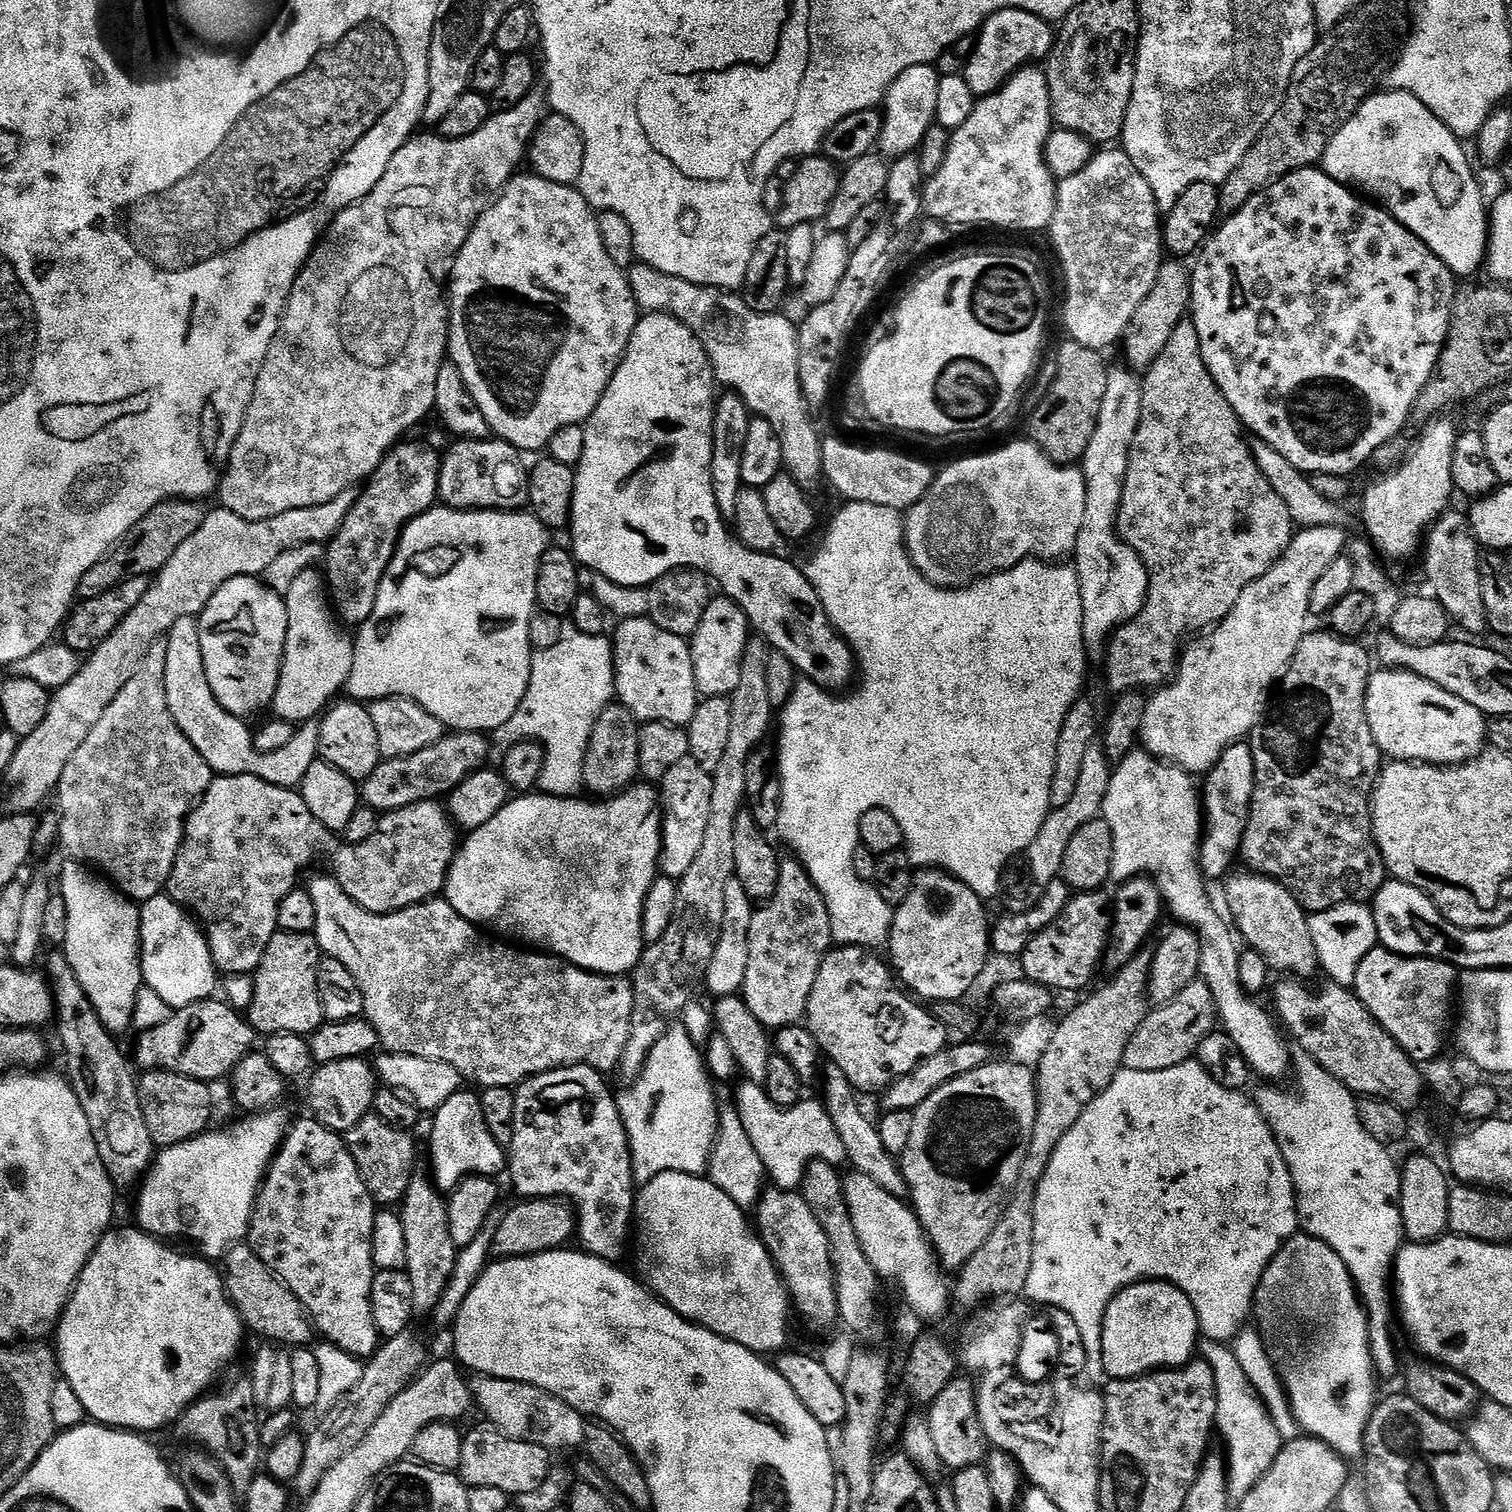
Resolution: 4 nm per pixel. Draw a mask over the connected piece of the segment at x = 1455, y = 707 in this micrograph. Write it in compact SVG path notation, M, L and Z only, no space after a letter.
M1381 667L1373 671L1366 690L1366 718L1370 722L1374 742L1378 742L1381 753L1392 760L1451 766L1473 760L1486 747L1486 717L1483 712L1470 706L1470 702L1462 702L1462 698L1442 690L1442 686L1408 672L1405 668Z

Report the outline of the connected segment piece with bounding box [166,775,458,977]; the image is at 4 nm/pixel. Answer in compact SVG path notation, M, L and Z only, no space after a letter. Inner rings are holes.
M217 775L210 782L210 786L205 790L204 795L196 801L192 811L188 814L187 820L184 822L184 837L180 843L178 858L174 862L174 870L170 870L166 895L174 903L187 909L202 925L204 934L208 937L210 954L212 955L212 961L216 964L217 973L223 974L225 977L246 976L255 973L256 967L262 962L262 954L266 954L266 946L270 946L270 938L274 938L274 934L278 931L278 906L282 906L282 898L286 898L286 894L290 894L298 887L299 880L296 879L299 878L300 872L306 871L323 852L328 852L327 871L342 886L342 890L346 890L346 894L350 894L350 898L354 898L354 902L358 902L358 906L362 906L374 914L386 914L387 912L397 912L403 908L420 904L423 900L431 900L443 893L444 886L448 882L448 871L458 851L456 835L458 835L458 829L453 824L452 817L448 815L447 807L439 799L435 799L423 800L405 808L395 808L393 812L383 813L376 821L374 834L370 834L370 838L366 838L366 842L346 844L334 838L333 833L328 832L326 826L322 826L322 822L318 822L318 818L314 818L314 814L310 814L310 806L306 806L306 802L297 789L274 786L256 776Z

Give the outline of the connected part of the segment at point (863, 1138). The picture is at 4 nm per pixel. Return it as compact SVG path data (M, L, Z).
M829 1063L822 1072L822 1085L824 1084L824 1096L822 1103L827 1108L830 1118L833 1119L834 1127L838 1130L838 1135L842 1138L842 1143L848 1155L847 1163L855 1171L866 1174L866 1178L871 1178L873 1182L878 1182L882 1190L890 1190L890 1194L904 1198L908 1196L908 1187L904 1181L904 1173L898 1167L897 1157L882 1146L882 1134L879 1127L871 1120L866 1113L860 1109L861 1097L858 1095L852 1083L838 1070L838 1066Z

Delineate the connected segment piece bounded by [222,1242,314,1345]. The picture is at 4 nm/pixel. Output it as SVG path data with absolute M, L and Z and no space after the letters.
M247 1243L236 1244L228 1251L228 1255L223 1257L222 1275L228 1296L249 1333L257 1332L268 1339L265 1341L275 1342L277 1345L313 1343L312 1317L308 1315L297 1296L270 1271L266 1262L262 1262L262 1258L258 1258L258 1254L254 1254L254 1250L249 1248Z

